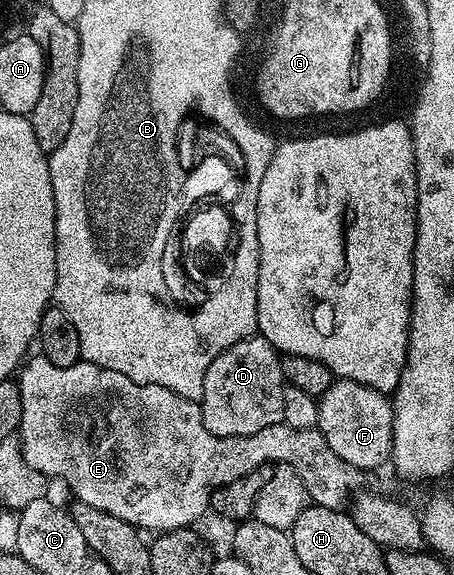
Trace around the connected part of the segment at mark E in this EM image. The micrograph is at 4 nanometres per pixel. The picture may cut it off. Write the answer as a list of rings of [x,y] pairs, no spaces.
[[[37,354],[34,356],[33,361],[30,359],[20,369],[19,379],[17,380],[19,394],[23,398],[19,443],[27,466],[31,466],[31,470],[43,474],[46,478],[52,478],[54,481],[56,481],[55,479],[62,480],[74,492],[72,495],[76,499],[87,502],[87,506],[95,506],[95,510],[103,510],[115,518],[123,518],[123,522],[132,524],[138,530],[144,530],[149,534],[160,534],[170,532],[176,528],[188,528],[196,525],[198,523],[196,520],[204,512],[208,513],[210,511],[209,499],[213,496],[215,489],[222,488],[239,478],[243,478],[243,474],[251,474],[256,468],[262,468],[264,464],[294,468],[303,478],[303,486],[307,486],[310,501],[324,508],[344,509],[351,493],[358,487],[358,485],[356,486],[357,476],[359,476],[358,469],[352,468],[347,462],[343,462],[343,458],[339,458],[339,454],[335,454],[335,450],[331,450],[331,446],[327,446],[327,438],[323,438],[323,434],[317,427],[296,428],[282,422],[275,426],[267,426],[267,430],[259,430],[259,434],[251,434],[250,436],[216,436],[211,434],[211,430],[207,430],[207,426],[203,426],[200,403],[183,398],[163,386],[140,384],[115,370],[107,370],[103,366],[78,362],[64,368],[63,366],[55,366],[43,355]]]

